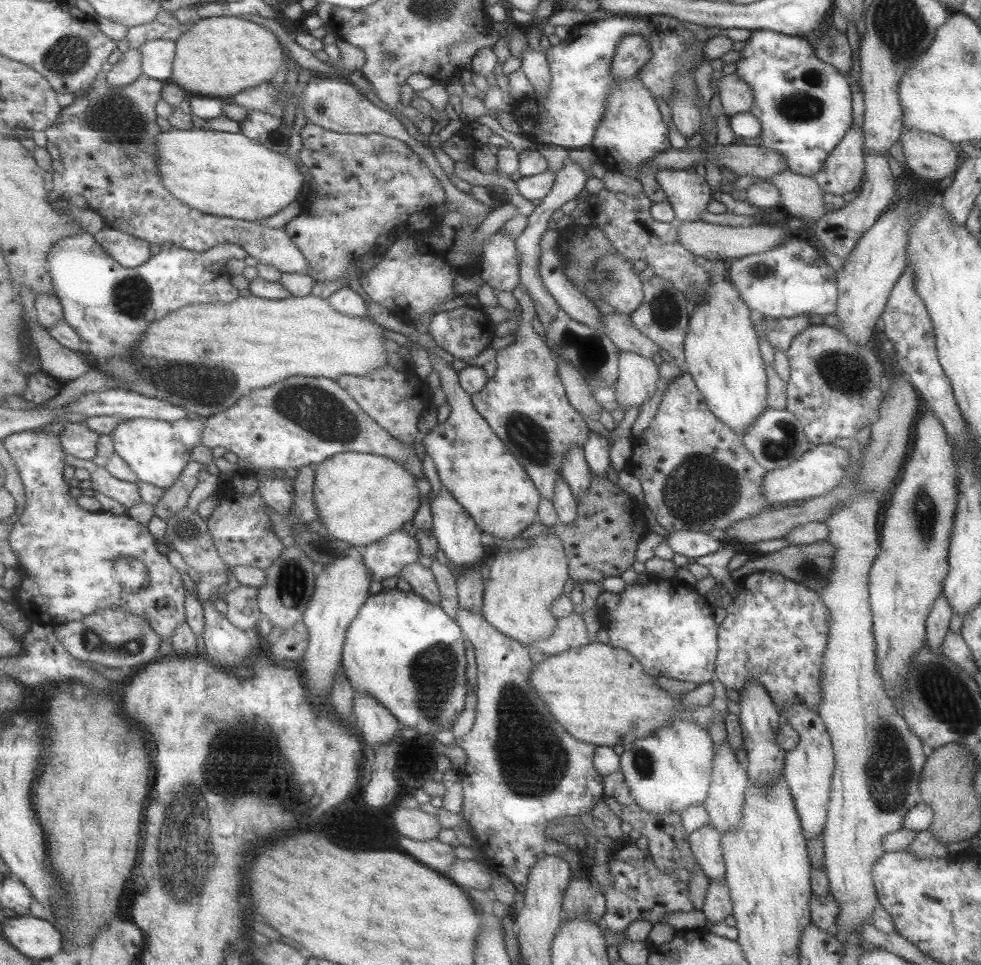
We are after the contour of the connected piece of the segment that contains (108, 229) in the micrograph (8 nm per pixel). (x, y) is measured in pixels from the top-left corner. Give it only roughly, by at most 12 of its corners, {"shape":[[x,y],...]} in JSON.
{"shape":[[104,225],[96,235],[126,268],[154,256],[152,242]]}

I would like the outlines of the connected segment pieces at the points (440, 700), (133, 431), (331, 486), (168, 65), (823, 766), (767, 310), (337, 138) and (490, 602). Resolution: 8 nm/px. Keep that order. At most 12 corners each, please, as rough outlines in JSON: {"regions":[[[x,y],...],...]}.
{"regions":[[[397,587],[353,622],[346,674],[421,734],[466,710],[468,639]],[[208,417],[128,419],[115,448],[168,490],[203,444]],[[381,454],[317,469],[326,533],[374,545],[414,521],[419,478]],[[159,38],[140,49],[144,73],[171,82],[178,42]],[[819,713],[782,716],[800,735],[783,776],[806,840],[823,835],[835,754]],[[808,242],[727,264],[768,319],[837,312],[837,272]],[[309,122],[318,200],[288,226],[318,282],[448,192],[405,140]],[[558,534],[493,561],[488,622],[531,648],[552,608],[571,561]]]}

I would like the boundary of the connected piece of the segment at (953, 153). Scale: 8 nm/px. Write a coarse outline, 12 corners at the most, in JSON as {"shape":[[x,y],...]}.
{"shape":[[903,128],[909,172],[940,181],[958,170],[954,143]]}

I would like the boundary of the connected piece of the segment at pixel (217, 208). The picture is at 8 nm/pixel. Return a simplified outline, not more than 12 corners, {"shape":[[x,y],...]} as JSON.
{"shape":[[166,131],[166,188],[258,221],[302,194],[289,158],[242,132]]}

